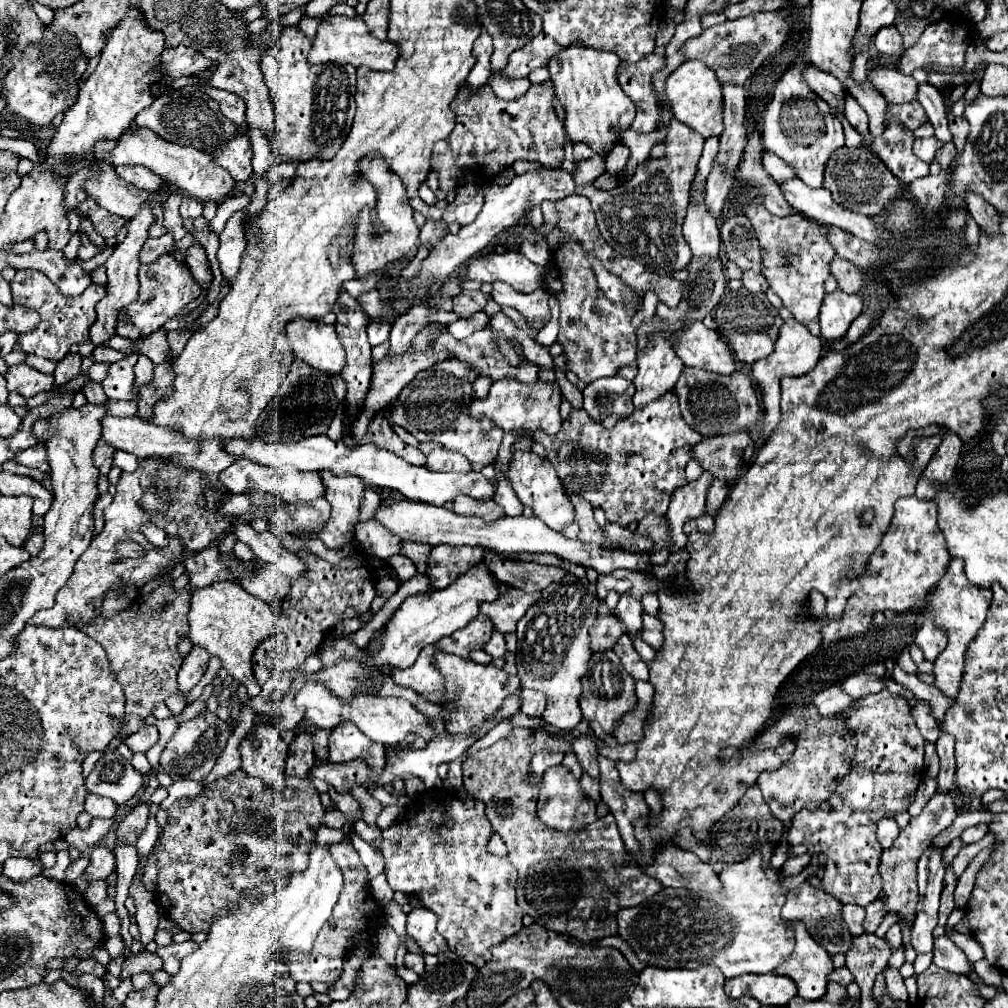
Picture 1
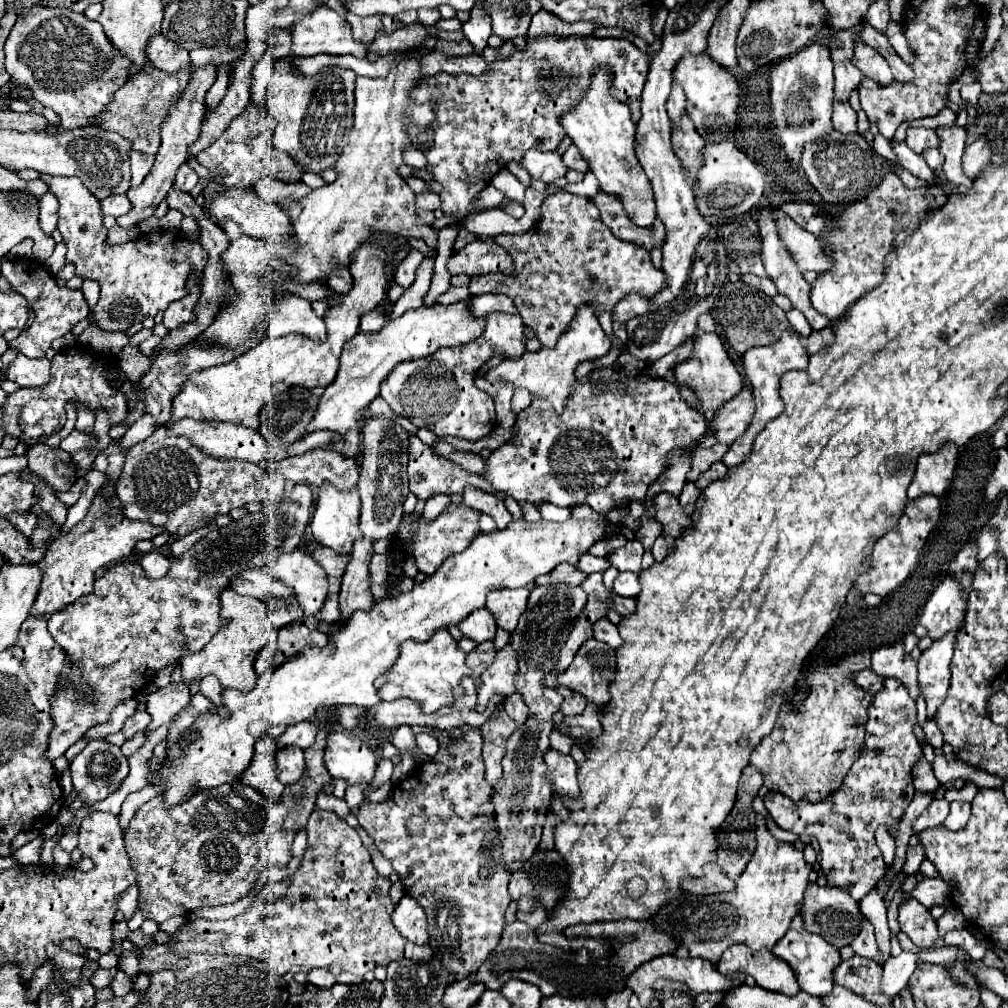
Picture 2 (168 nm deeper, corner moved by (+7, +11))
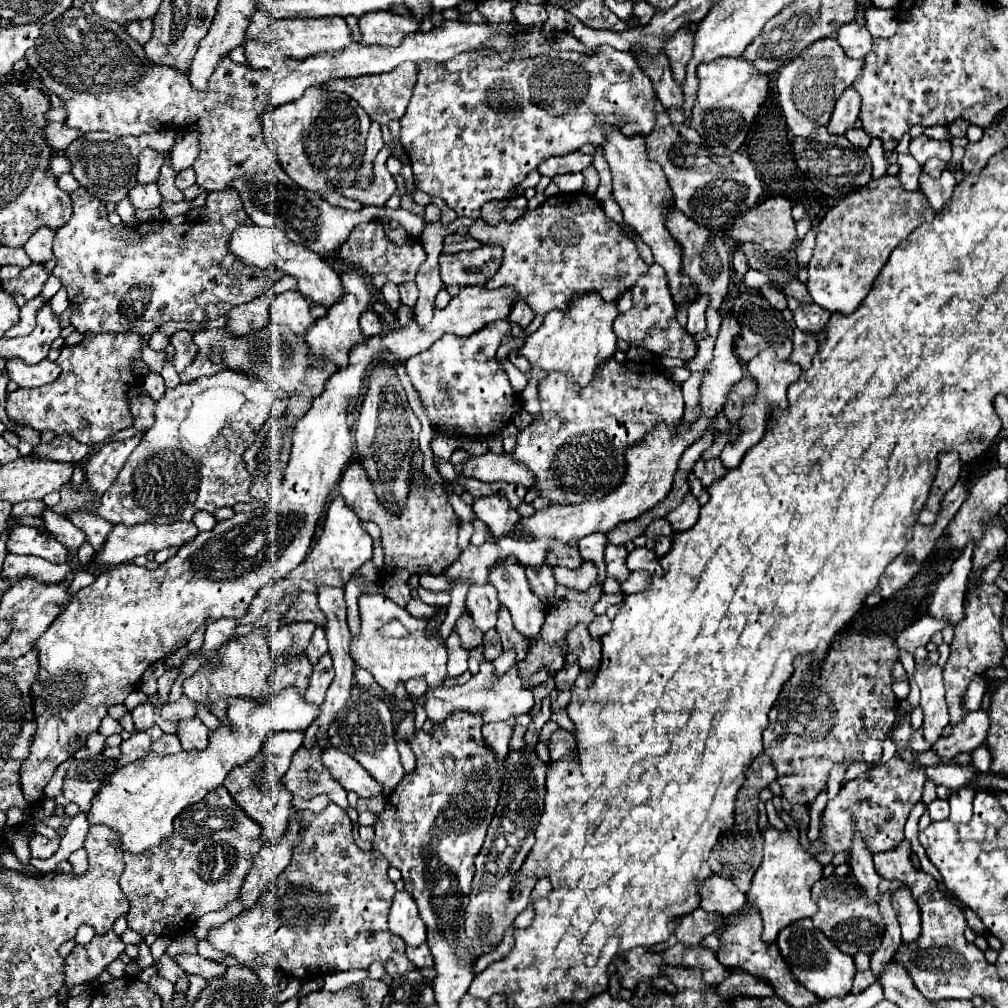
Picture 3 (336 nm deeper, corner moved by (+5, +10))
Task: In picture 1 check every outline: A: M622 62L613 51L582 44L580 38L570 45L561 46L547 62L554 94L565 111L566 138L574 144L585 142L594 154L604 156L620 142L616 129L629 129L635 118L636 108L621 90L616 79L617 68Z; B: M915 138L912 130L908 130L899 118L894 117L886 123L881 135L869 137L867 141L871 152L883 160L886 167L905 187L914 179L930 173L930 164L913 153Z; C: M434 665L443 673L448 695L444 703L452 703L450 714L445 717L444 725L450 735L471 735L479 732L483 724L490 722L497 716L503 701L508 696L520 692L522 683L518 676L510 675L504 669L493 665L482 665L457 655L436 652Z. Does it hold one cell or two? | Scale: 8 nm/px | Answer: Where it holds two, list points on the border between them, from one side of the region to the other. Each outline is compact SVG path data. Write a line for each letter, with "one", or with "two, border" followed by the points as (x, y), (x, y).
A: one
B: one
C: one

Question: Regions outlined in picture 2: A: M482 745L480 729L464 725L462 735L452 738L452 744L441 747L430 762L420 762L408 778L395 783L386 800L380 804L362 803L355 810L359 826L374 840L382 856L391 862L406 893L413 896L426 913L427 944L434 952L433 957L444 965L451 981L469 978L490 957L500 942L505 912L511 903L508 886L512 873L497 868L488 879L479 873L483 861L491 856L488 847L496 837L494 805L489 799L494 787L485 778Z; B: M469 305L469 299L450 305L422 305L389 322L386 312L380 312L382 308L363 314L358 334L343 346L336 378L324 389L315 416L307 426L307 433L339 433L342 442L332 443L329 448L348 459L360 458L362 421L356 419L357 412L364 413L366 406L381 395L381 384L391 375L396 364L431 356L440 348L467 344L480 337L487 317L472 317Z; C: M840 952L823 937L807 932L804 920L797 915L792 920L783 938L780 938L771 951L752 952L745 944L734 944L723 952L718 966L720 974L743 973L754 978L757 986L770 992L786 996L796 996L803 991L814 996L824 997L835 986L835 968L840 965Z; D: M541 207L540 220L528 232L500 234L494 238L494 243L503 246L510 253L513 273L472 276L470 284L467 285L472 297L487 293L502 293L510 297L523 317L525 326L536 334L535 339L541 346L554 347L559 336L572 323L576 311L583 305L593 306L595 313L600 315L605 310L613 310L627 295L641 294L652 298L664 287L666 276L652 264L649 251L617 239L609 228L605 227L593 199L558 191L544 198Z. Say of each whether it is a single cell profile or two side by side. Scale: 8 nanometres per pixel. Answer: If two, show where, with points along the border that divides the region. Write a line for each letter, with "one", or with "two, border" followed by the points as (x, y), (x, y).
A: one
B: two, border (387, 321), (377, 331), (359, 331)
C: two, border (771, 950), (774, 955), (786, 962), (801, 990)
D: one

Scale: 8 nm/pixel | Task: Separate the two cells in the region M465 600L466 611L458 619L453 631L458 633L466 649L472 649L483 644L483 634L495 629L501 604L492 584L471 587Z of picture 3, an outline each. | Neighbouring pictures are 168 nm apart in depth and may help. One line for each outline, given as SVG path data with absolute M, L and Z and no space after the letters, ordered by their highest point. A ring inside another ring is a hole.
M494 585L471 587L465 600L465 612L479 632L486 634L488 630L495 629L501 604Z
M466 612L458 619L453 631L458 633L460 640L462 640L462 644L466 649L472 649L483 644L482 632L479 632L479 629L475 628L474 622L472 622L470 616L467 616Z

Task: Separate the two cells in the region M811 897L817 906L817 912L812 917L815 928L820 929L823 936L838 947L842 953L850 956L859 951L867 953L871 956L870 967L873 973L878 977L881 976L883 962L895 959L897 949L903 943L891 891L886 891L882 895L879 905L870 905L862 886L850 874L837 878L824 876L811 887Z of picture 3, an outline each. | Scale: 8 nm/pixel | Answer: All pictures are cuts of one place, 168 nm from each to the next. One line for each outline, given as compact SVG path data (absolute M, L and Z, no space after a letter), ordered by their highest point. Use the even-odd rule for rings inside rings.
M853 875L837 878L824 876L811 887L811 897L817 906L817 912L812 917L813 925L842 953L853 956L863 951L872 956L879 949L883 937L879 905L870 905L866 893Z
M891 891L882 895L879 904L879 912L883 920L883 937L879 949L871 956L872 971L876 976L881 976L883 962L895 959L897 949L902 945L901 928L898 921L897 910L893 907L893 896Z

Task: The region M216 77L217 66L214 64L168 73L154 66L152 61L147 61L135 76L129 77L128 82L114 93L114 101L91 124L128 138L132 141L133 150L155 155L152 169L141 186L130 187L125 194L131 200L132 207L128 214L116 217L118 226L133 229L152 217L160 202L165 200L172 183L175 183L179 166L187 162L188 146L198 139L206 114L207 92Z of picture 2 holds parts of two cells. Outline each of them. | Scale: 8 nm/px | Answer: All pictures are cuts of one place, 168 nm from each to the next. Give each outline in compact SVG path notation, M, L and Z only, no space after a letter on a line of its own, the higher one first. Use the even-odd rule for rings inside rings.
M147 61L135 76L129 77L128 82L114 93L114 101L91 125L128 138L132 141L133 150L156 155L161 146L161 125L168 110L180 99L190 75L190 69L168 73L154 66L152 61Z
M208 64L204 67L195 67L191 70L190 80L183 93L180 94L180 99L177 100L174 106L168 110L168 115L161 125L161 146L155 155L155 161L148 176L145 176L141 186L130 187L125 194L131 200L132 207L128 214L116 217L118 226L127 229L133 229L138 226L143 220L146 220L154 214L158 205L170 190L172 183L175 183L175 177L180 165L185 164L188 159L188 146L192 144L200 134L200 127L206 114L206 96L207 92L214 84L217 77L217 66Z

